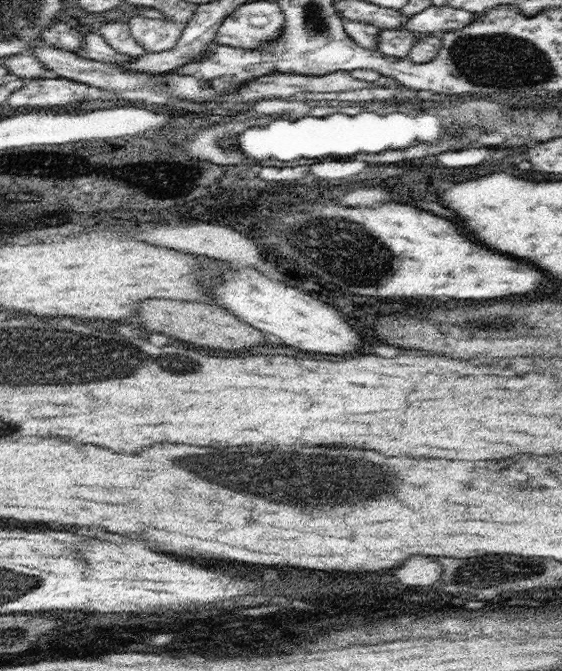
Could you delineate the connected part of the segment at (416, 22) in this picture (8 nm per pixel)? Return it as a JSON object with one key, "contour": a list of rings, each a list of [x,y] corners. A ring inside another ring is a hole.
{"contour":[[[432,5],[423,12],[414,14],[405,24],[398,29],[411,30],[412,32],[452,32],[468,26],[475,20],[476,13],[467,12],[462,8]]]}

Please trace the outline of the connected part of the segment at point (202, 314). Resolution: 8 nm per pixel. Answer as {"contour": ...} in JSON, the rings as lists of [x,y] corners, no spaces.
{"contour":[[[144,300],[138,308],[138,316],[144,320],[148,330],[208,348],[240,350],[264,342],[262,332],[250,328],[250,324],[242,324],[242,320],[238,320],[234,314],[226,312],[222,306],[214,302],[200,304],[200,302],[180,302],[180,300]]]}

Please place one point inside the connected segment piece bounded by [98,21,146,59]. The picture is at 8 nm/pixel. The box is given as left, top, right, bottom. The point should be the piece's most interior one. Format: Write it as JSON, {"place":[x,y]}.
{"place":[117,34]}

